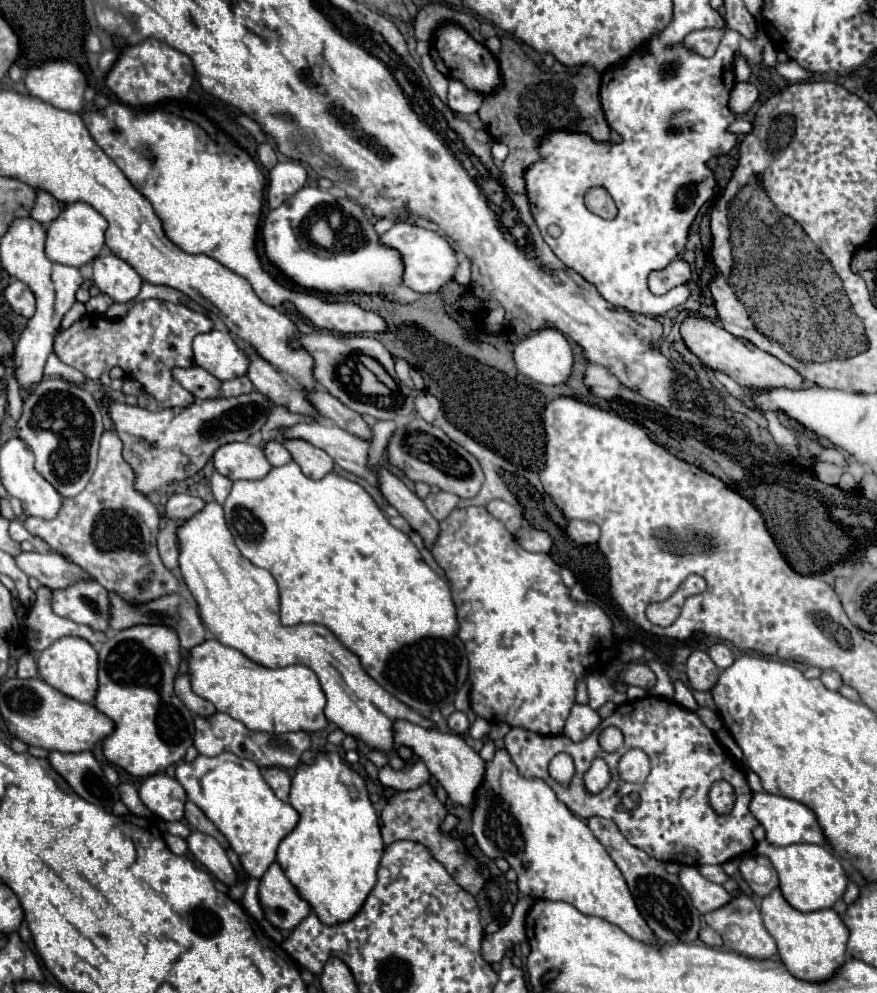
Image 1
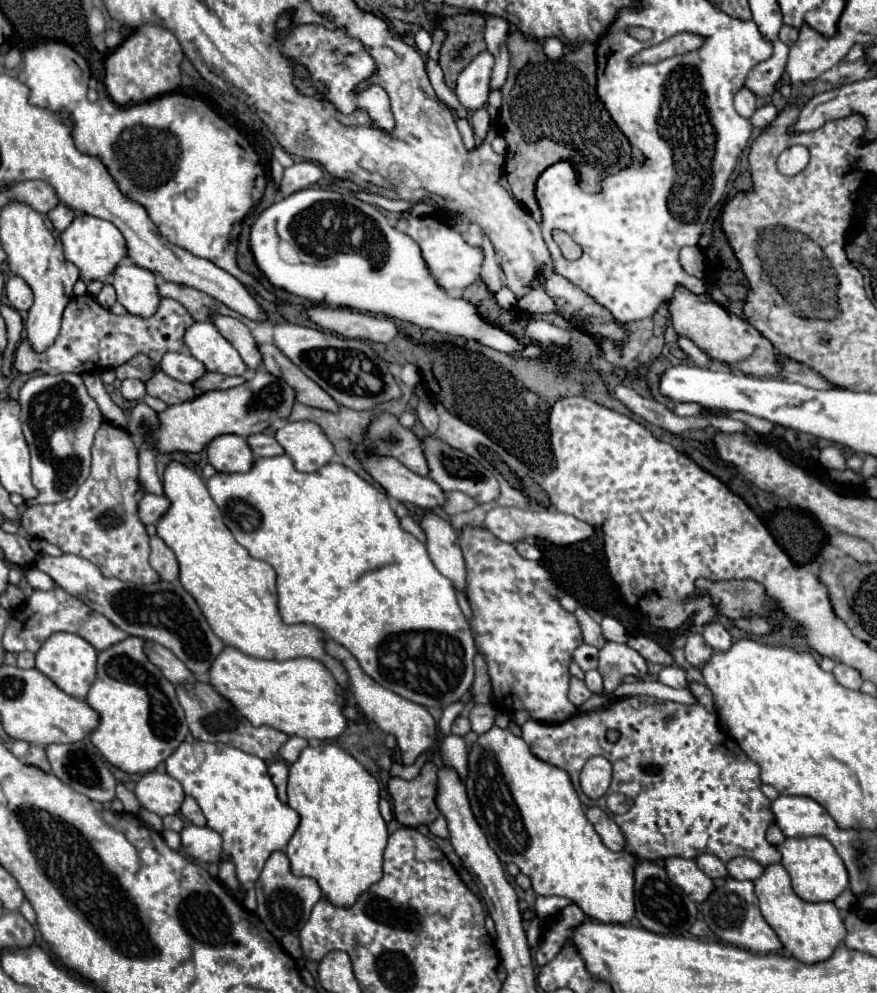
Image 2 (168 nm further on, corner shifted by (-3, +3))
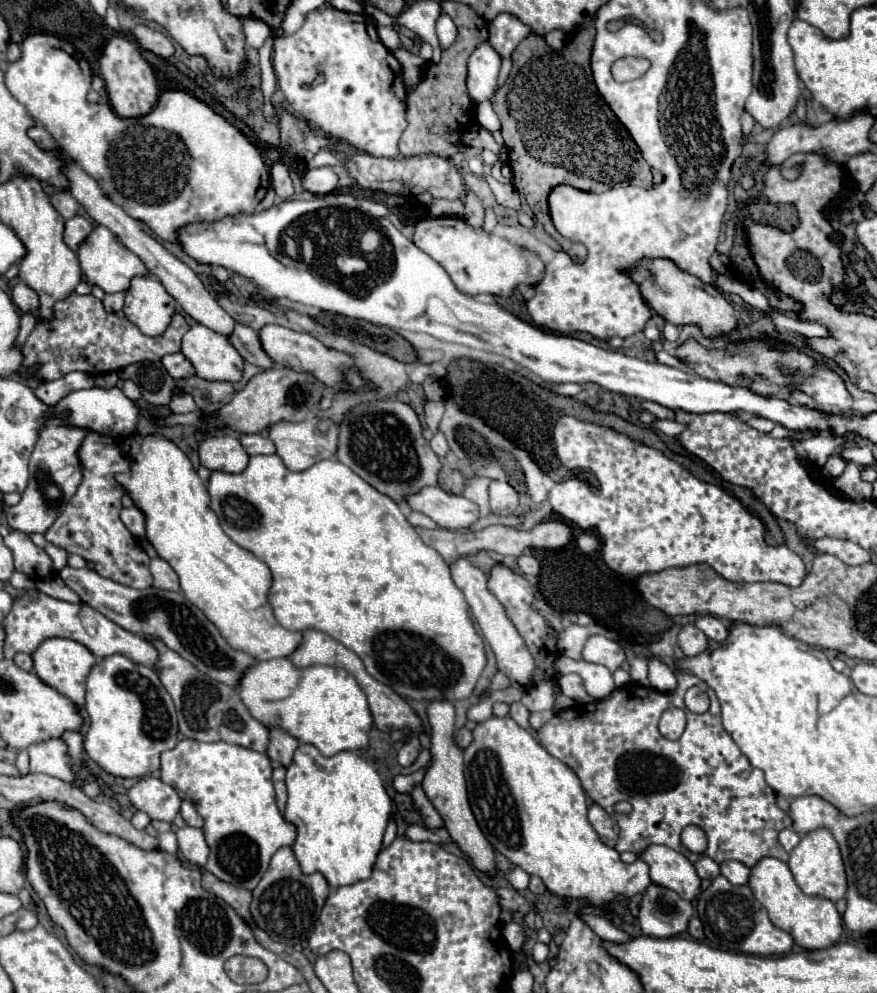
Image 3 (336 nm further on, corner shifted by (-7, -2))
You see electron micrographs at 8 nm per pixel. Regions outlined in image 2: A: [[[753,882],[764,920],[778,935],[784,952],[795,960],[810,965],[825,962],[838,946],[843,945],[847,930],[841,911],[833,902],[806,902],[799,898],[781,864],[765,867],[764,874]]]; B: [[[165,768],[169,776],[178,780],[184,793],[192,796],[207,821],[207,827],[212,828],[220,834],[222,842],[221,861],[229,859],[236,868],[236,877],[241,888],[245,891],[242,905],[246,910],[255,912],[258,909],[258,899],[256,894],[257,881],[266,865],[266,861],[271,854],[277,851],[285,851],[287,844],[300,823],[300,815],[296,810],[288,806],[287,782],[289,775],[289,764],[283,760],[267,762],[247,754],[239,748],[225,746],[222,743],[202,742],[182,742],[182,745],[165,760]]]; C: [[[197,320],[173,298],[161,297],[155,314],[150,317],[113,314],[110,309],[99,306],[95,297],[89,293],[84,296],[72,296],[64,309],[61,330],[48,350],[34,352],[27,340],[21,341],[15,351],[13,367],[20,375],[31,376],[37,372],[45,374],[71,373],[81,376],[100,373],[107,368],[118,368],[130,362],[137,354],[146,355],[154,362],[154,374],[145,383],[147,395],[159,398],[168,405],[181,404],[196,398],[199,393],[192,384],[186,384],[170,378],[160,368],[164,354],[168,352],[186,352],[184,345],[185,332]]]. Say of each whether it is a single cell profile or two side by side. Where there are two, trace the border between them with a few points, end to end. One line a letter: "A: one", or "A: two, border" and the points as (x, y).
A: one
B: two, border (268, 762), (266, 765), (267, 774), (275, 787), (277, 796), (287, 803)
C: one

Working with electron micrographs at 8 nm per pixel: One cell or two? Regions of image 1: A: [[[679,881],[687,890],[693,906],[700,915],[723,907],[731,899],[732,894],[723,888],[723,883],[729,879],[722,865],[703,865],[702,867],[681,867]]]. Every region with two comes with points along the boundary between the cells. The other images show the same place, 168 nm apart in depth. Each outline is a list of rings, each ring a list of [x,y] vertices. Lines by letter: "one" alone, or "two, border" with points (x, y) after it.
A: two, border (698, 867), (697, 869), (706, 878), (722, 886)

